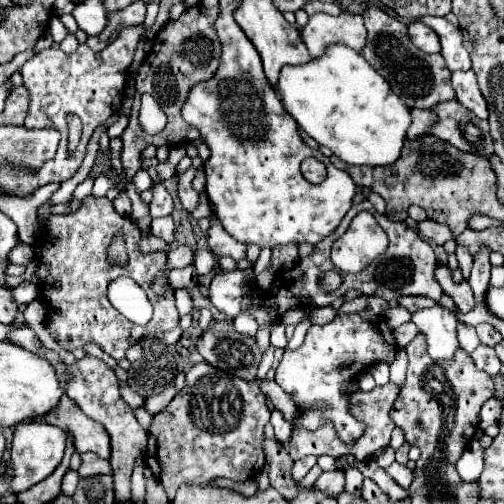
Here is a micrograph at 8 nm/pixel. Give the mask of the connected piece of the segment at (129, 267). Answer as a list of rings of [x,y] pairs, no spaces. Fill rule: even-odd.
[[[87,195],[77,211],[69,215],[49,215],[49,221],[43,227],[41,235],[35,237],[35,247],[37,259],[49,269],[49,275],[41,285],[41,301],[47,309],[45,329],[57,337],[55,341],[63,351],[71,353],[73,349],[83,349],[87,343],[95,343],[107,355],[119,361],[125,357],[127,349],[139,343],[147,333],[171,331],[179,327],[179,313],[175,307],[173,289],[167,289],[163,295],[157,295],[153,291],[155,277],[165,271],[165,255],[145,255],[141,253],[139,243],[139,227],[129,217],[119,215],[107,197]],[[117,233],[121,233],[125,239],[129,257],[125,265],[111,265],[107,259],[109,245]],[[119,275],[131,277],[147,293],[153,305],[153,319],[147,325],[131,323],[109,303],[107,285]]]

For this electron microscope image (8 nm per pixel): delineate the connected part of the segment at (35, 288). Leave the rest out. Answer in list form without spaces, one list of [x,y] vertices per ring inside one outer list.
[[[23,283],[23,285],[19,285],[19,287],[15,287],[13,291],[11,291],[11,295],[15,297],[15,303],[31,303],[31,301],[35,301],[37,297],[39,297],[39,285],[33,285],[33,283]]]

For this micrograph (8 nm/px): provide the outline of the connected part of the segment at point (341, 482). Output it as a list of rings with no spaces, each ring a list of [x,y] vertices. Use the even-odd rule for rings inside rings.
[[[335,469],[335,471],[323,473],[317,479],[315,487],[319,487],[321,491],[327,491],[327,495],[331,495],[331,497],[337,497],[339,491],[345,489],[345,471],[343,469]]]

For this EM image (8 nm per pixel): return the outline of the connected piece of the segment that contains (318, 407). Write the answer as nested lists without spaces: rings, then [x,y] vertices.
[[[371,309],[337,315],[325,325],[311,325],[301,347],[293,351],[285,349],[275,373],[275,381],[285,389],[285,393],[291,395],[299,409],[293,429],[315,431],[319,425],[333,423],[339,439],[345,445],[353,445],[363,435],[365,423],[349,411],[349,399],[353,393],[343,391],[343,385],[355,389],[355,381],[363,371],[369,371],[375,363],[391,363],[395,353],[395,333],[387,327],[385,317],[373,313]]]

